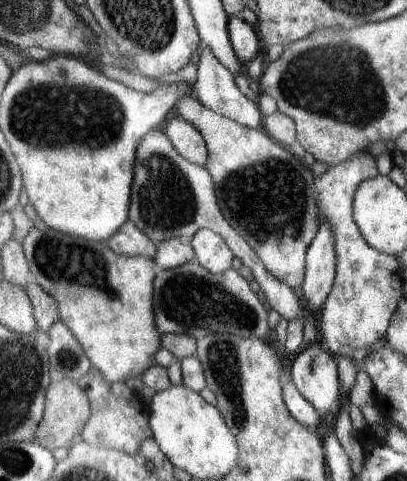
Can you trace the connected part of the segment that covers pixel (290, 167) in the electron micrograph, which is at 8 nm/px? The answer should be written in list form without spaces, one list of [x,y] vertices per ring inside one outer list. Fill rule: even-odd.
[[[184,97],[173,110],[174,116],[184,117],[196,125],[204,135],[210,158],[205,167],[214,178],[218,201],[223,215],[259,255],[264,268],[292,290],[300,288],[305,279],[305,256],[310,243],[322,223],[317,206],[314,176],[309,166],[291,149],[277,143],[263,128],[253,129],[230,120],[209,109],[200,99]]]

